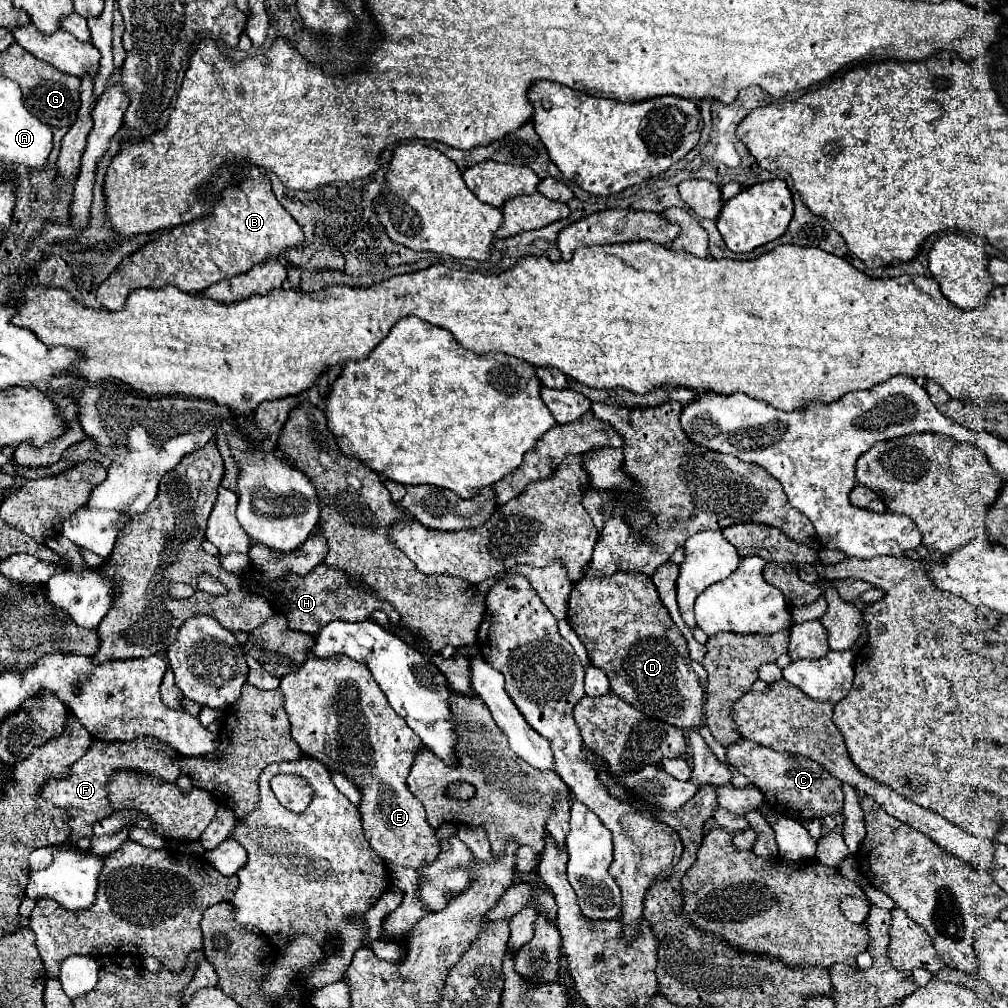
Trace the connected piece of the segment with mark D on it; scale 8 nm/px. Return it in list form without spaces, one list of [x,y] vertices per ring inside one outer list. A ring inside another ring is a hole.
[[[616,569],[612,575],[600,575],[594,579],[582,577],[570,593],[568,601],[568,623],[584,643],[590,661],[604,669],[612,691],[624,701],[632,703],[638,711],[648,717],[660,719],[664,723],[682,727],[682,729],[698,729],[702,721],[702,703],[704,691],[700,687],[698,675],[690,667],[688,645],[680,629],[674,625],[668,609],[656,597],[656,587],[652,579],[644,573],[628,573]]]

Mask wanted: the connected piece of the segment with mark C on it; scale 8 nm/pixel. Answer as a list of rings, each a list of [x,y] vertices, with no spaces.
[[[742,739],[728,747],[726,755],[728,761],[764,793],[766,803],[772,805],[778,815],[798,821],[810,821],[824,819],[826,815],[842,811],[842,783],[814,759],[800,757],[788,751],[772,751],[748,739]]]

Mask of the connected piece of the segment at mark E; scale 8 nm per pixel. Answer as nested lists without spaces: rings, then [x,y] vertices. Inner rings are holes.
[[[310,655],[300,671],[294,675],[286,675],[280,681],[280,691],[286,697],[286,713],[290,717],[292,725],[292,739],[298,743],[302,753],[306,757],[312,757],[320,761],[330,773],[350,775],[348,781],[358,789],[360,793],[360,805],[358,811],[362,815],[362,827],[366,833],[368,843],[372,849],[384,859],[384,863],[394,867],[412,867],[420,869],[426,863],[434,861],[440,853],[440,845],[436,839],[432,839],[434,829],[428,823],[424,805],[418,801],[416,795],[406,785],[410,767],[416,759],[416,753],[424,747],[420,739],[410,731],[410,727],[400,719],[386,695],[380,691],[378,683],[372,679],[372,673],[364,663],[354,661],[348,655],[332,655],[326,659]]]

